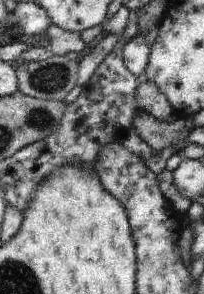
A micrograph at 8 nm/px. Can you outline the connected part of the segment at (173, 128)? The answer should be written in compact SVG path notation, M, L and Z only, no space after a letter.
M136 108L132 117L132 125L138 135L155 151L164 148L185 148L188 129L185 118L180 118L172 123L161 122L152 117L148 112Z

